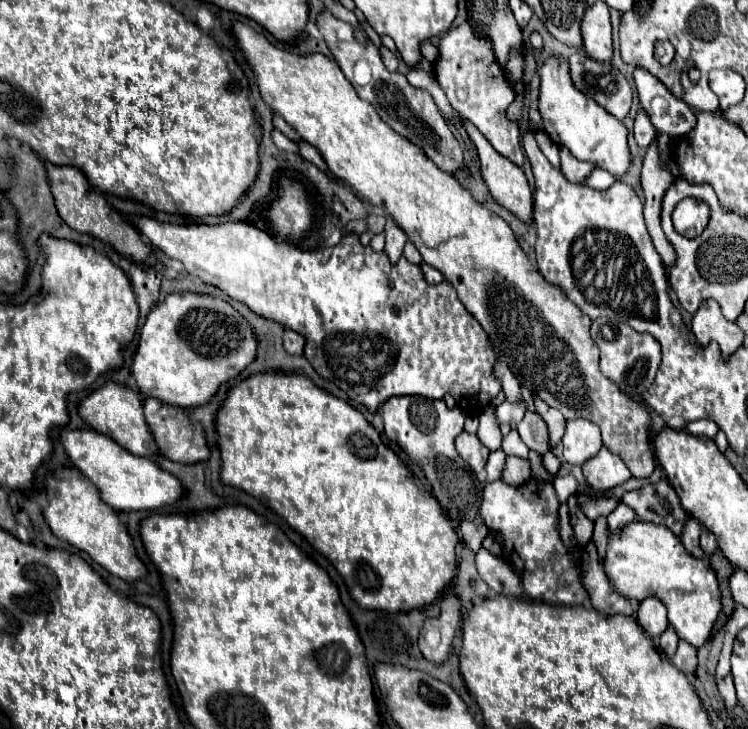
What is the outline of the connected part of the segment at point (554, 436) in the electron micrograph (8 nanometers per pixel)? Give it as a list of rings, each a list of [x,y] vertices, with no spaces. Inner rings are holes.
[[[536,398],[534,404],[536,404],[538,416],[540,416],[540,418],[546,422],[546,426],[548,426],[548,432],[550,432],[550,448],[554,448],[554,446],[562,440],[562,436],[564,436],[566,418],[564,418],[558,410],[550,408],[542,398]]]

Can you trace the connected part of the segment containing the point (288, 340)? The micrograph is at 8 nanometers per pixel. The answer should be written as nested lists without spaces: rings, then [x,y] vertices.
[[[286,330],[284,332],[284,350],[292,356],[302,356],[302,350],[304,350],[304,338],[294,332],[294,330]]]

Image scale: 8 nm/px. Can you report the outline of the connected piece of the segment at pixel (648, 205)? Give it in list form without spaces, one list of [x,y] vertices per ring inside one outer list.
[[[654,140],[644,156],[642,166],[642,188],[644,188],[644,218],[648,234],[654,242],[654,248],[658,250],[662,264],[666,270],[672,270],[676,264],[676,252],[668,244],[662,228],[660,228],[660,206],[662,196],[666,194],[668,186],[676,180],[676,176],[664,166],[664,156],[660,152],[658,140]]]

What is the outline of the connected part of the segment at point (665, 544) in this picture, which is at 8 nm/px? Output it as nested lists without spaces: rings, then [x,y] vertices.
[[[640,520],[622,526],[616,534],[608,536],[608,550],[602,566],[612,588],[620,596],[636,602],[652,596],[662,600],[668,608],[670,626],[674,626],[682,640],[690,642],[694,648],[708,642],[722,608],[716,574],[704,560],[690,556],[682,548],[680,538],[666,526]]]

